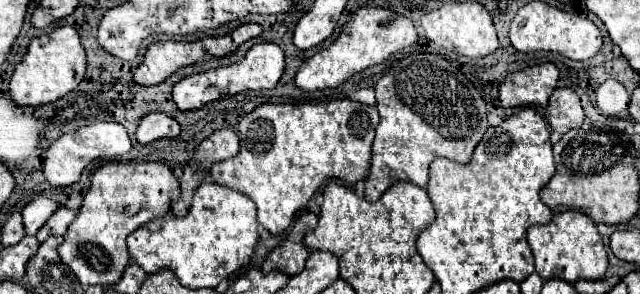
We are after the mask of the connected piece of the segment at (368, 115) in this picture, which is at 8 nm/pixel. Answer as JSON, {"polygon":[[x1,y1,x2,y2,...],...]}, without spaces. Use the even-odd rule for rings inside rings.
{"polygon":[[329,100,321,104,259,104,253,112,245,114,237,126,241,148,235,158,217,162,209,170,209,178,217,184,229,186,247,194,257,204,257,220,271,232,281,234,289,228,293,216,303,210,309,198,327,180,343,180,355,184,369,172,369,154,379,112,355,100]]}

